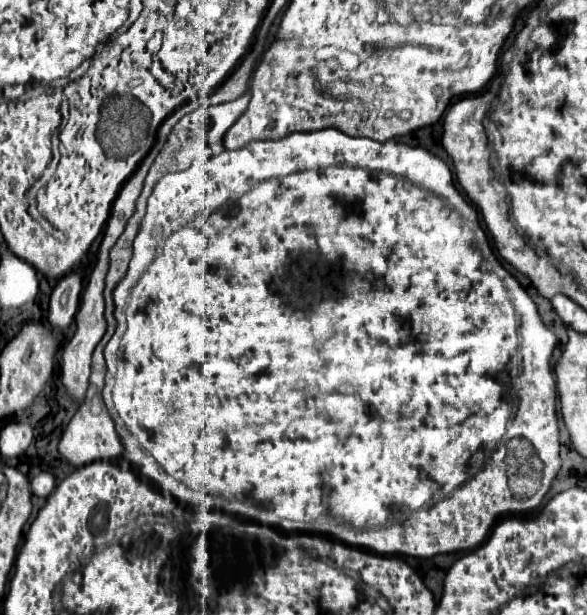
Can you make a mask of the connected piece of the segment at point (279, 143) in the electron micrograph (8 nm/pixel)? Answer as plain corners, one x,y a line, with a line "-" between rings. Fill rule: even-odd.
319,129
319,131
307,131
307,133
291,133
283,139
271,139
271,141
251,141
247,147
241,147
241,149
235,149
235,151
223,151
207,161
193,161
187,169
183,171
177,171
177,173
167,173
159,179
159,183
155,185
151,197
149,197
149,203
147,203
147,215
143,219
143,225
141,225
141,231
139,235
135,237
135,243
133,243
133,259
129,263
129,271
125,275
125,279
117,285
115,293
113,293
113,299
115,299
115,317
117,317
117,331
115,335
111,337
111,341
107,343
105,347
105,361
107,361
107,377
105,377
105,385
103,387
103,401
109,409
109,415
111,419
115,421
117,425
117,433
121,437
121,443
125,447
125,457
129,463
133,463
135,467
139,467
139,473
147,479
151,479
151,483
169,483
175,479
183,481
187,487
195,489
195,491
207,491
207,493
215,493
215,495
225,495
225,497
233,497
233,499
243,499
243,497
249,497
251,493
251,499
265,505
267,509
271,509
275,515
288,519
289,521
303,521
303,523
313,523
313,525
319,525
319,535
326,535
337,541
343,541
343,543
349,543
349,545
355,545
355,547
365,547
365,549
371,549
379,555
413,555
413,557
429,557
429,555
439,555
439,553
455,553
455,551
465,551
465,549
475,549
489,533
491,525
497,521
497,517
503,517
503,515
509,515
509,513
531,513
539,507
539,503
543,501
545,493
549,491
551,487
551,481
555,479
557,471
559,471
559,465
561,465
561,459
559,459
559,427
557,427
557,413
555,413
555,399
557,399
557,389
555,389
555,377
553,377
553,367
551,367
551,357
553,357
553,351
557,347
557,339
555,335
543,325
541,317
539,317
539,311
537,311
537,305
533,303
533,299
529,297
529,293
523,289
519,281
509,273
501,263
495,259
495,255
491,253
491,247
487,243
487,237
483,233
483,229
479,227
479,221
477,221
477,211
463,199
463,195
457,191
455,183
453,183
453,177
451,177
451,171
449,167
437,159
435,155
431,155
427,149
421,149
421,147
409,147
409,145
403,145
403,143
395,143
395,141
385,141
385,143
379,143
379,141
371,141
367,137
347,137
347,133
339,131
339,129
-
161,241
165,243
163,245
163,253
157,257
159,253
159,245
-
465,311
469,311
469,337
477,337
475,341
471,339
469,343
465,343
-
513,425
513,437
525,437
533,443
533,447
537,449
541,461
545,461
545,471
543,471
543,483
541,483
541,489
533,495
533,497
527,497
527,499
515,499
511,495
511,489
507,487
507,475
505,475
505,461
503,461
503,453
495,453
493,459
491,459
491,465
487,465
485,469
481,469
475,477
471,477
471,467
475,465
475,459
489,459
489,455
493,453
495,445
499,443
501,437
505,437
507,433
507,427
-
163,469
173,475
169,477

